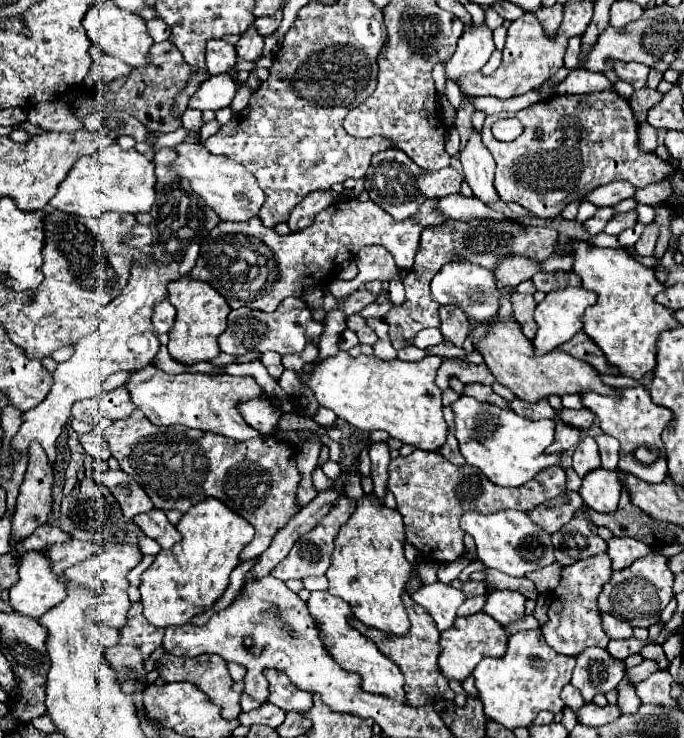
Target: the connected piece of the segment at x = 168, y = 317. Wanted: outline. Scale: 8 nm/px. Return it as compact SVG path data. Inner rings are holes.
M162 301L154 307L154 315L152 315L152 327L154 327L154 333L156 335L162 335L162 333L168 333L172 323L174 323L174 317L176 317L176 309L168 303L168 301Z

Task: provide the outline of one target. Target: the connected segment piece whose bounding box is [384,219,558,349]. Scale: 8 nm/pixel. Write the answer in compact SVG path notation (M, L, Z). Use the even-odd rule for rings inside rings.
M472 219L472 221L448 221L448 225L440 229L424 229L422 241L420 241L420 251L416 255L416 261L412 265L412 271L404 279L404 289L406 289L406 303L404 305L394 305L390 313L384 317L384 321L390 327L390 341L394 349L404 349L410 345L412 337L424 329L424 327L440 327L438 319L438 303L430 295L430 281L434 273L448 263L454 255L464 257L466 261L476 261L484 265L486 269L492 269L500 257L508 257L508 253L520 253L536 261L548 259L558 245L558 233L550 227L528 227L526 231L520 231L516 225L510 221L506 223L494 223L494 221L484 221L484 219Z

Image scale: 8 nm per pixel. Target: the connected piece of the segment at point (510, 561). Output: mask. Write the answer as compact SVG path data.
M502 509L496 513L468 511L462 513L460 527L476 541L478 559L486 567L498 569L510 577L524 577L526 573L542 569L556 561L550 535L540 527L536 527L522 511L512 511L512 509Z

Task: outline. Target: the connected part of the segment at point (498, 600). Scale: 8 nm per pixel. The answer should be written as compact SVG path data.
M494 591L486 597L482 611L506 627L524 617L524 603L526 597L518 591Z

